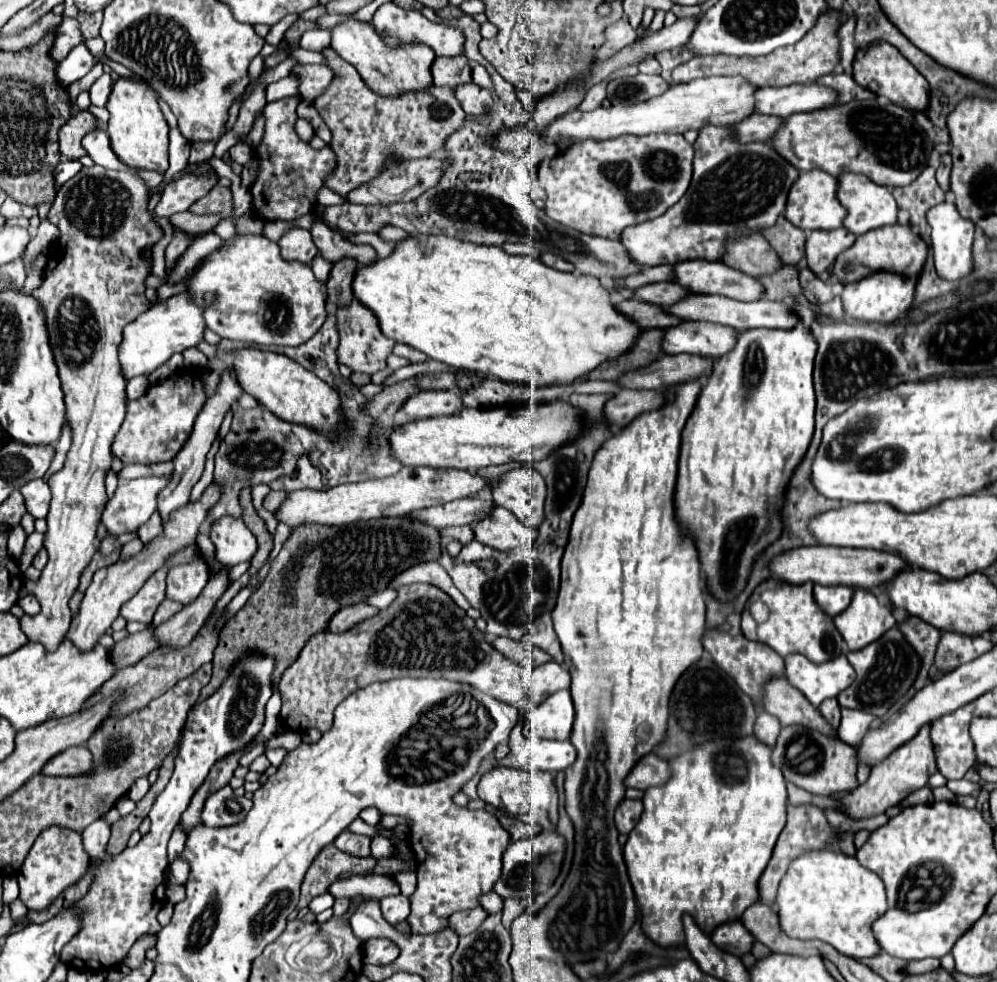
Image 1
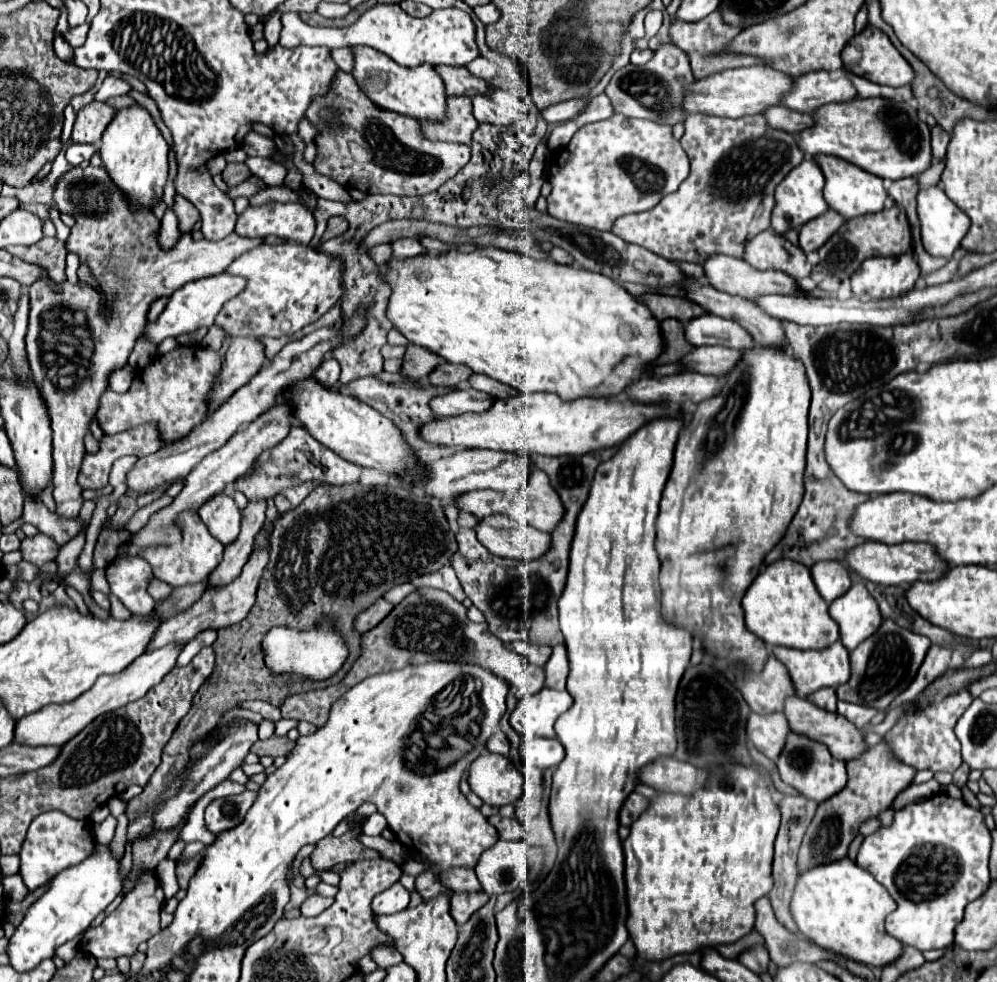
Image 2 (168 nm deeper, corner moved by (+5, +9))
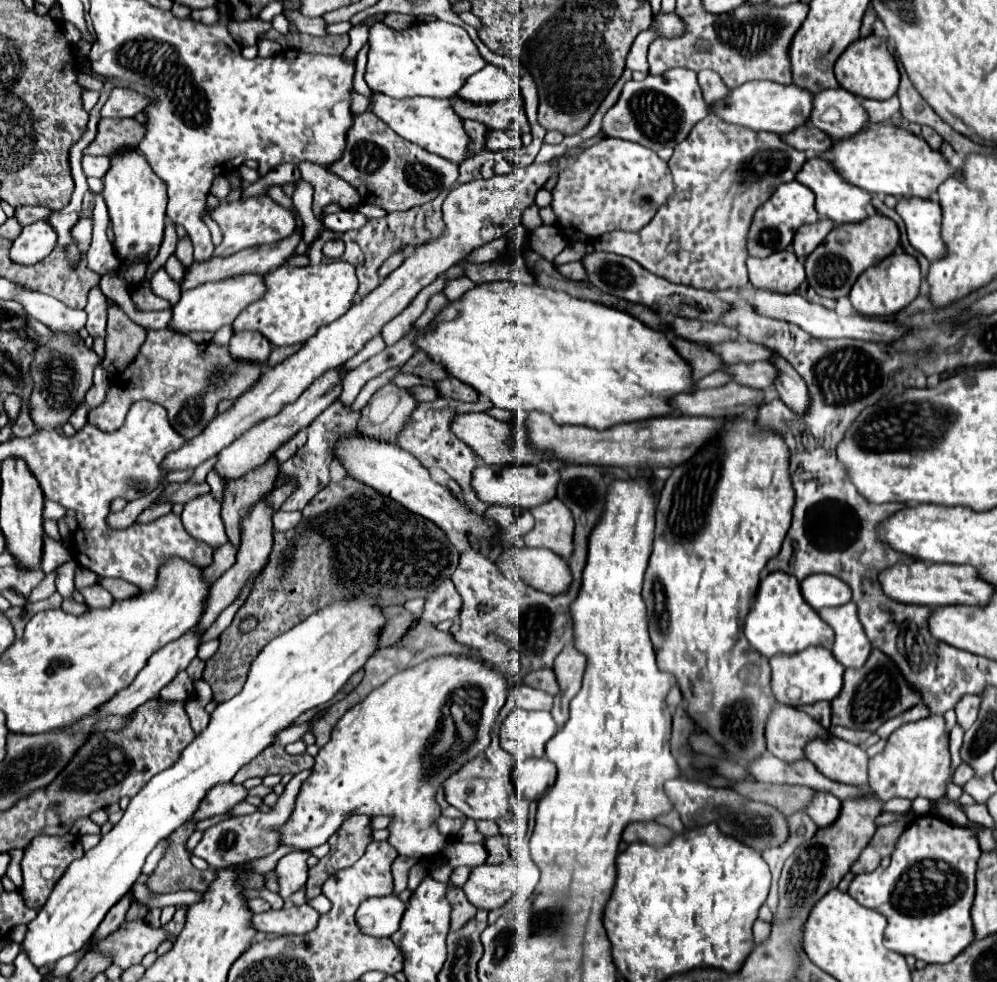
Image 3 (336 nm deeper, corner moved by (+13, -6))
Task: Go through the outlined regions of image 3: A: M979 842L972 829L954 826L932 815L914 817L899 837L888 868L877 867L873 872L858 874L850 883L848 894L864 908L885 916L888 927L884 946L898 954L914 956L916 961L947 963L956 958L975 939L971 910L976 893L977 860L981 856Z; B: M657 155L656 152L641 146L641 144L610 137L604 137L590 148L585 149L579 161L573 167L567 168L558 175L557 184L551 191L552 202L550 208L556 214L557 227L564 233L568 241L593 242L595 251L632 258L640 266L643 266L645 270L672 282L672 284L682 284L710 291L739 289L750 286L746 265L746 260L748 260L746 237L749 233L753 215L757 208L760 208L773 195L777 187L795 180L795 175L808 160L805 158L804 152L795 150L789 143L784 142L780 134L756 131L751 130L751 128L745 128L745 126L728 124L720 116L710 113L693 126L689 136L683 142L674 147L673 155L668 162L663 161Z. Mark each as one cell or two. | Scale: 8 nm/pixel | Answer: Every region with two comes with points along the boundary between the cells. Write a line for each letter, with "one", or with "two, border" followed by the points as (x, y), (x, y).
A: one
B: two, border (668, 162), (673, 189), (650, 220), (637, 231), (613, 230), (593, 242)

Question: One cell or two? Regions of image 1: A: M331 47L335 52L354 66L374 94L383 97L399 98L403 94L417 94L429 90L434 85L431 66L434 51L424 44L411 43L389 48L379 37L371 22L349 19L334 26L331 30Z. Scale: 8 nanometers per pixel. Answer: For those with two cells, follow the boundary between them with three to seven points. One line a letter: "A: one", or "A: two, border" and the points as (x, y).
A: one

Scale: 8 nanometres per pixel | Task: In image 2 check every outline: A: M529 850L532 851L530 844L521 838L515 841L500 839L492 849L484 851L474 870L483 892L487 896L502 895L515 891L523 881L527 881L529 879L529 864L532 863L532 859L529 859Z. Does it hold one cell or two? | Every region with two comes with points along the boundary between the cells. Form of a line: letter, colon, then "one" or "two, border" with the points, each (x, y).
A: one

